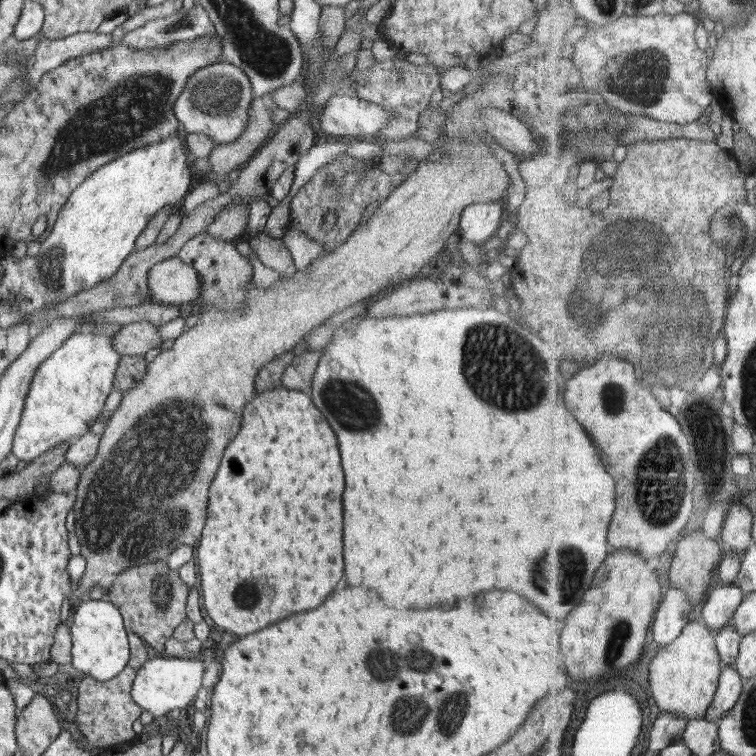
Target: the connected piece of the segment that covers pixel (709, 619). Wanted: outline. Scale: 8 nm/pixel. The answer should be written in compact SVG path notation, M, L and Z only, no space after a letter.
M736 584L717 586L703 608L706 623L717 632L733 624L738 609L750 593Z

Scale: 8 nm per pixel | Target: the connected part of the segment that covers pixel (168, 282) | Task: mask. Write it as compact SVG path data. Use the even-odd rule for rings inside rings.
M175 255L157 262L148 273L151 302L179 306L196 300L202 290L198 271Z

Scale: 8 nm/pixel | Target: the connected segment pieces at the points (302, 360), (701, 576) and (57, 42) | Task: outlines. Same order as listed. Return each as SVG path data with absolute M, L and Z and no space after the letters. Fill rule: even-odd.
M322 351L296 355L292 359L292 363L282 373L283 386L286 389L292 389L294 391L308 390L308 386L312 384L314 371L318 367L320 355L322 355Z
M704 528L688 534L678 542L678 545L677 555L670 568L671 586L688 591L690 597L692 597L692 602L698 604L710 592L712 582L714 582L714 572L725 560L728 547L722 540L710 537Z
M96 31L78 32L62 39L39 36L36 46L36 58L30 70L26 72L24 92L29 94L44 74L61 66L73 58L114 47L111 34L99 34Z

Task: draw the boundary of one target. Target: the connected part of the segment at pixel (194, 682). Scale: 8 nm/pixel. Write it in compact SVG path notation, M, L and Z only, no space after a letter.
M190 655L188 658L176 658L169 656L148 659L134 677L130 696L132 700L146 712L153 714L155 718L168 714L172 710L181 709L186 711L188 706L198 694L202 687L202 675L204 674L204 661L197 655Z

